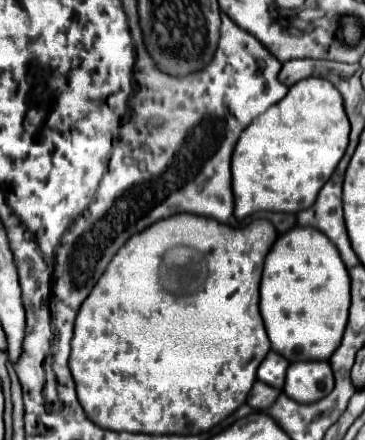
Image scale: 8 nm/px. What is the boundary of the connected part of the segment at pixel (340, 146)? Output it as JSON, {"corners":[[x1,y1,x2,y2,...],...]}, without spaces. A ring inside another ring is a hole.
{"corners":[[321,78,293,84,283,100,257,116,239,136,231,158,235,218,259,210,299,212,309,208,329,180,349,142,349,120,337,88]]}

